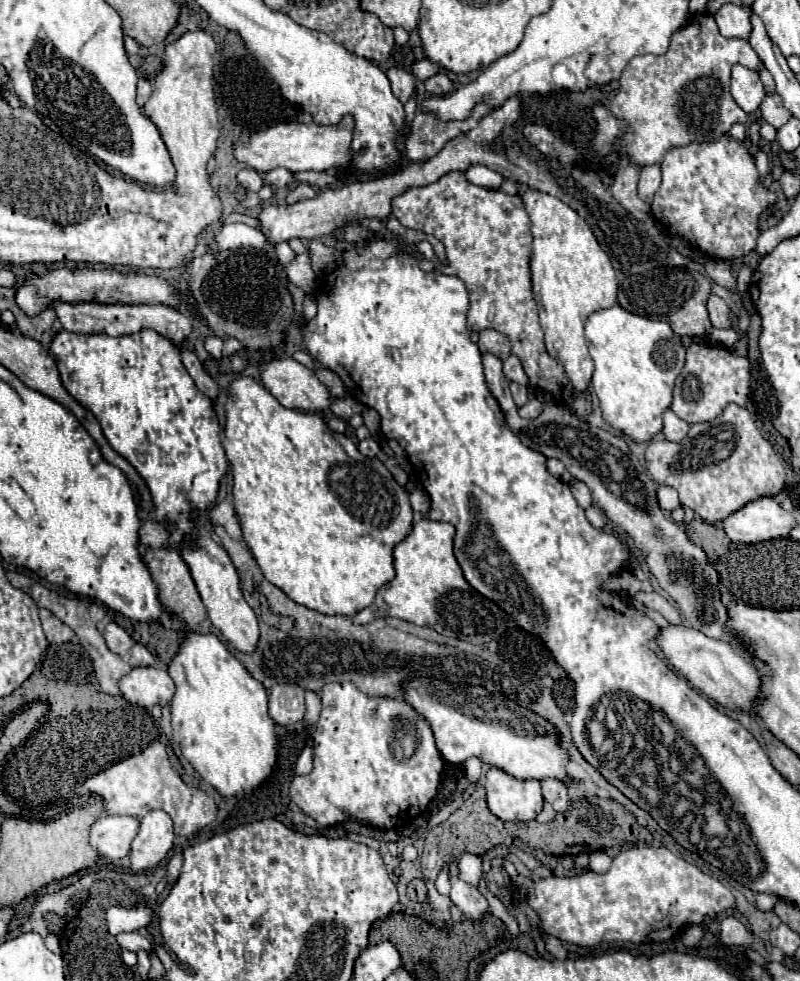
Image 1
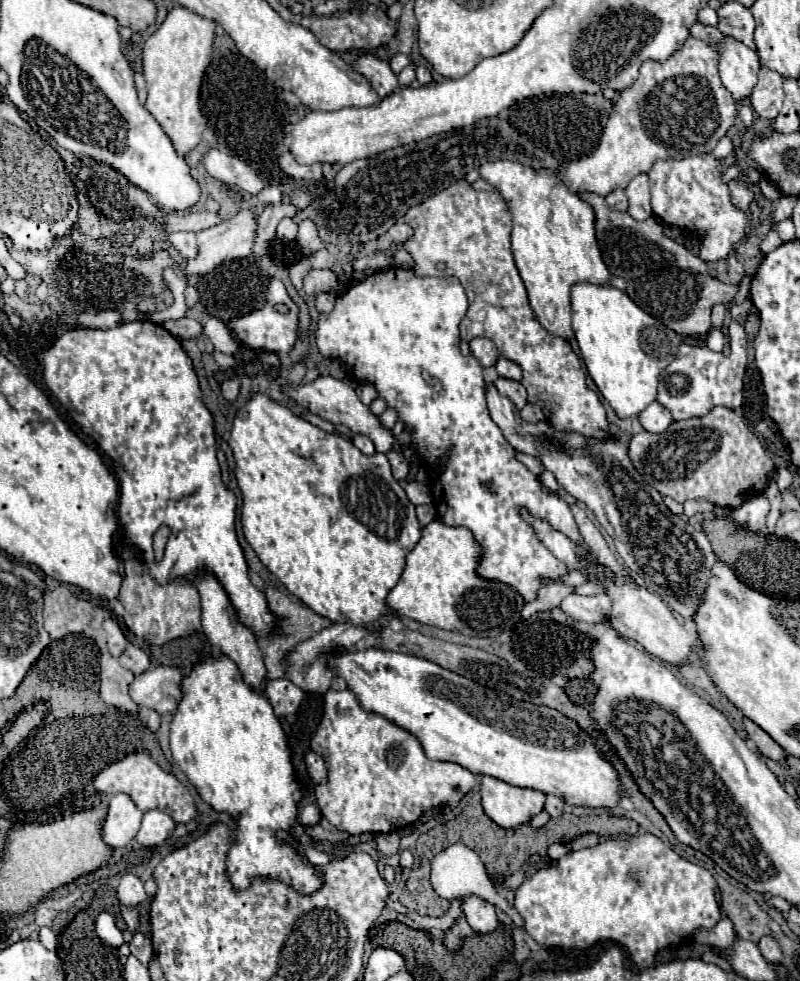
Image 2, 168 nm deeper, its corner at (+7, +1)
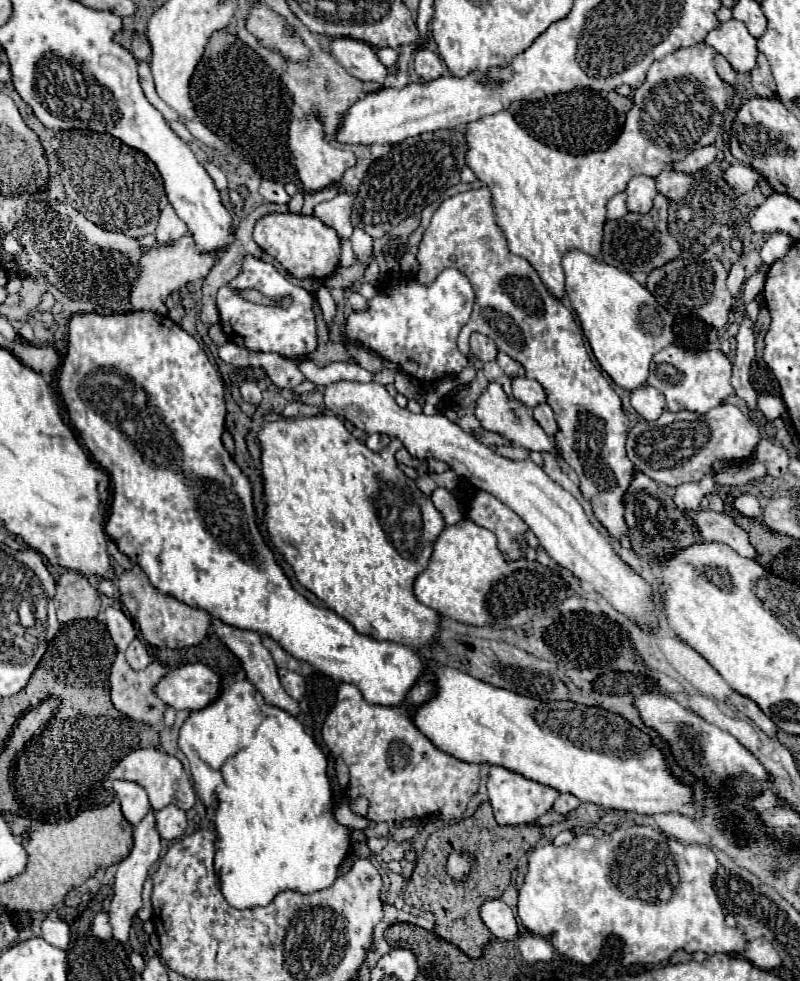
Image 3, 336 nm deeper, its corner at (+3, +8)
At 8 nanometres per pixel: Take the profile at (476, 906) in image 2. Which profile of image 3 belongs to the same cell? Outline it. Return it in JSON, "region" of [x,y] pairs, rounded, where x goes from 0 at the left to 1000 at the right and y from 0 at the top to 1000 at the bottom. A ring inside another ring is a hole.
{"region":[[[623,916],[608,918],[600,927],[600,933],[620,957],[640,959],[648,953],[648,941],[643,937],[640,927],[633,920],[628,920]]]}

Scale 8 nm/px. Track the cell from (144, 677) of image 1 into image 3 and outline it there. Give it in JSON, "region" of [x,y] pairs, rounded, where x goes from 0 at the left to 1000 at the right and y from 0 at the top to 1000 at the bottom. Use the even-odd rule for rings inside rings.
{"region":[[[253,676],[215,682],[193,702],[218,723],[248,725],[268,717],[278,704],[278,690]]]}

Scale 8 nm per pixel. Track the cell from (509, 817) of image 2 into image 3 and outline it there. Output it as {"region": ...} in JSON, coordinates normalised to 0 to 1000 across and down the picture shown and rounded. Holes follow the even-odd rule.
{"region":[[[615,780],[615,784],[613,784],[610,814],[615,819],[618,833],[625,841],[665,841],[665,839],[670,839],[673,833],[678,833],[680,829],[685,829],[690,825],[698,810],[700,810],[700,806],[695,806],[693,802],[658,794],[655,790],[643,788],[633,782]]]}

